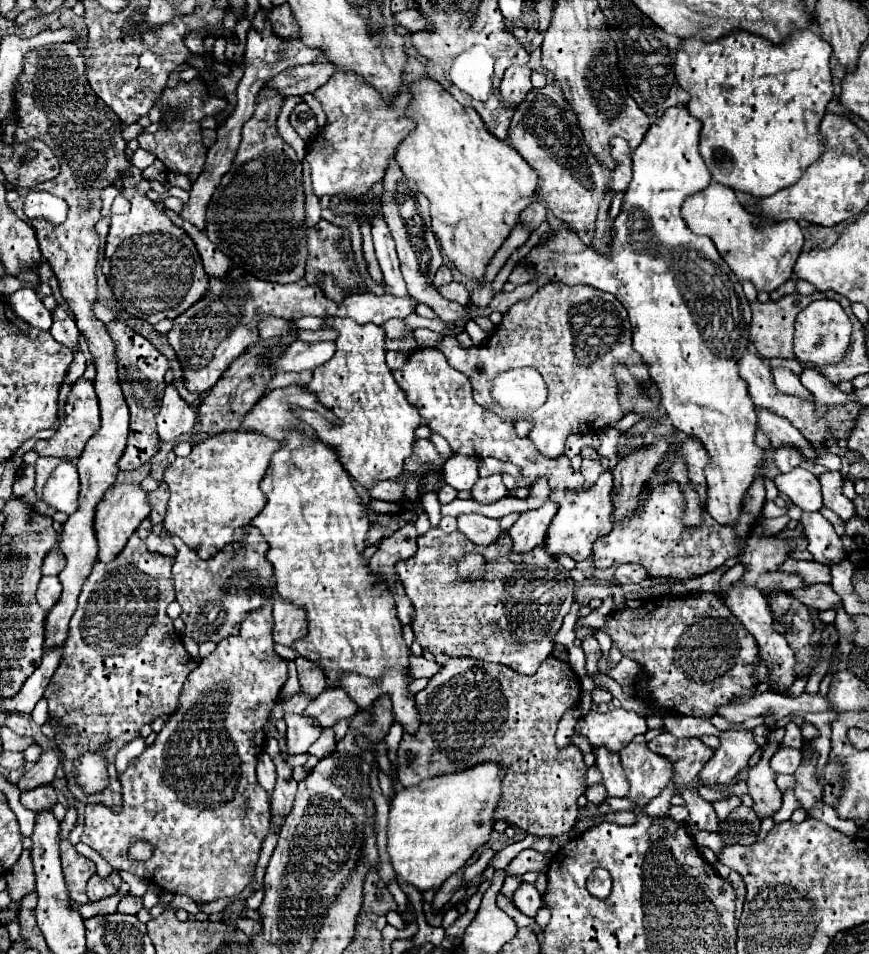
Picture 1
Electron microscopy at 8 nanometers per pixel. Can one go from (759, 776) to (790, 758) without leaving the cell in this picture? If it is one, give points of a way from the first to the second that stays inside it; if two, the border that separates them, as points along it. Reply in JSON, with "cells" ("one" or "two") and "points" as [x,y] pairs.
{"cells":"two","points":[[777,774],[775,771],[772,771],[772,768],[770,767],[770,759],[773,757],[773,754],[779,749],[779,746]]}

